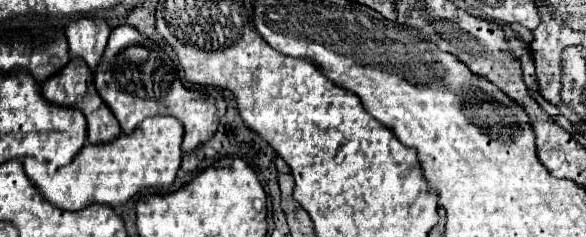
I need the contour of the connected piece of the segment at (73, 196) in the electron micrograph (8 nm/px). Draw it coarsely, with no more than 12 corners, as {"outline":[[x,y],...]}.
{"outline":[[148,117],[62,169],[24,169],[44,199],[118,207],[176,179],[184,127]]}

